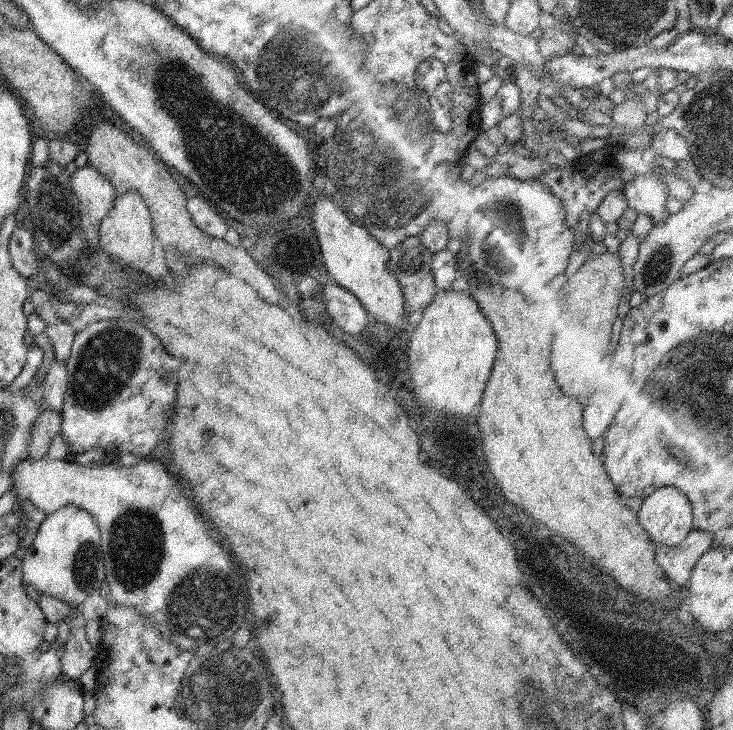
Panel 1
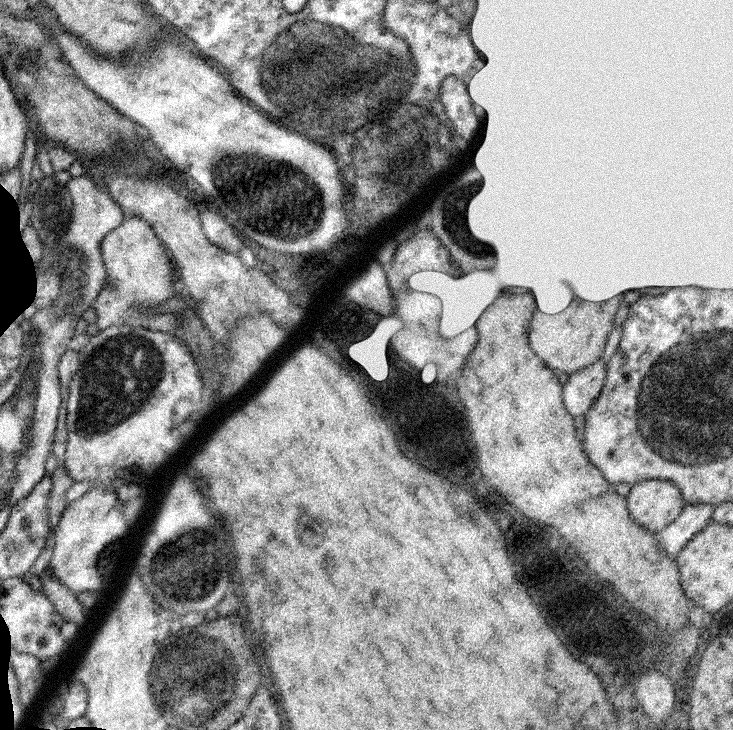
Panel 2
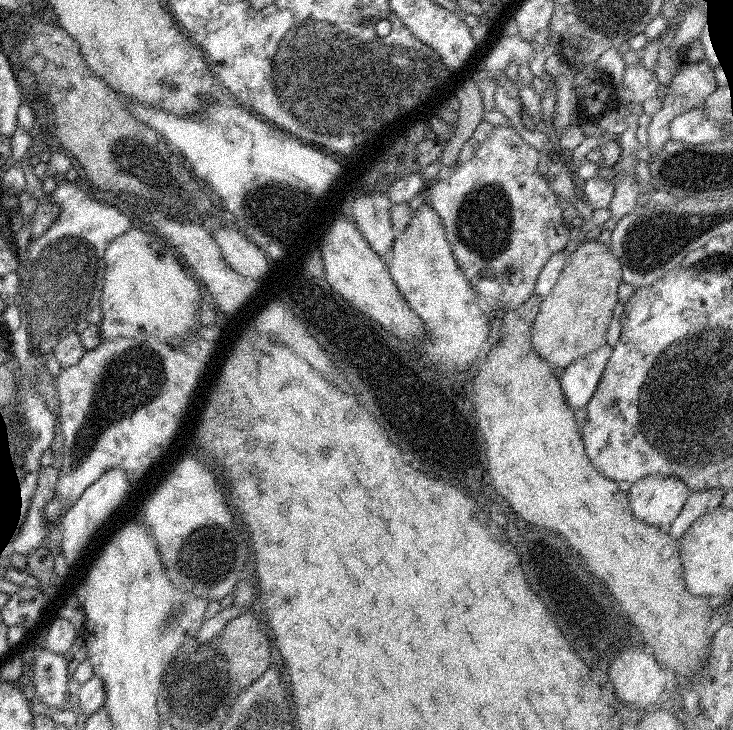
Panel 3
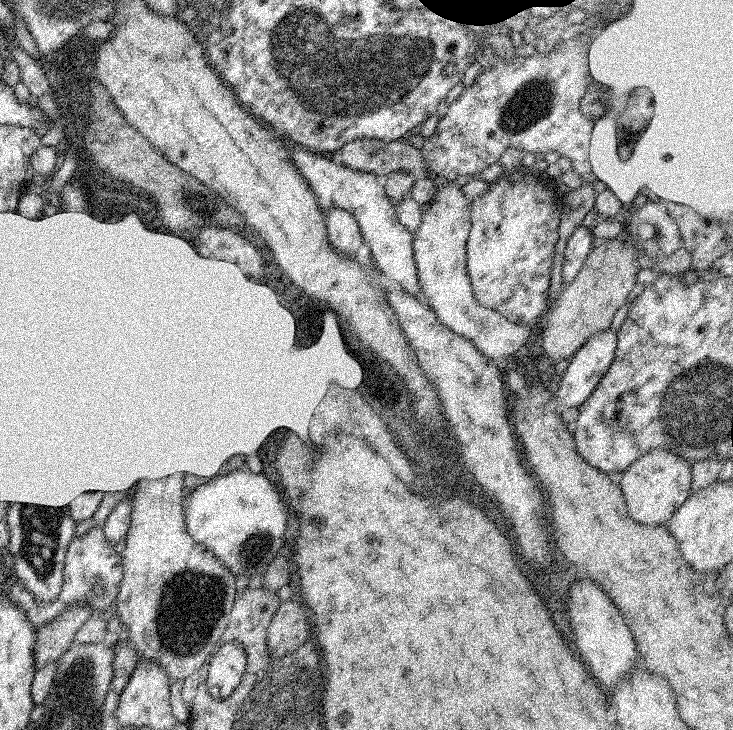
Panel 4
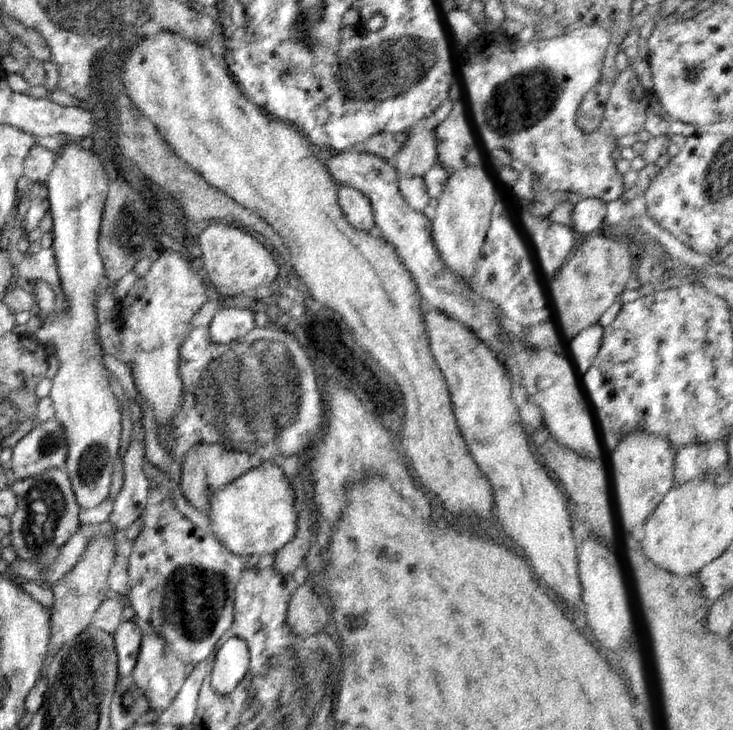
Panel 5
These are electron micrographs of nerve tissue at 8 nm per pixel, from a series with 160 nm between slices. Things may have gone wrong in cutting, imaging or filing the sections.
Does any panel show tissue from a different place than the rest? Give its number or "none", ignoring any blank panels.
none

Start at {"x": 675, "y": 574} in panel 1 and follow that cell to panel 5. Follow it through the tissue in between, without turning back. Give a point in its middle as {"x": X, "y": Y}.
{"x": 695, "y": 460}

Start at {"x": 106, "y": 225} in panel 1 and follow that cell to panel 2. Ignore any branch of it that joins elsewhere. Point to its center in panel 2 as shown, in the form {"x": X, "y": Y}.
{"x": 139, "y": 270}

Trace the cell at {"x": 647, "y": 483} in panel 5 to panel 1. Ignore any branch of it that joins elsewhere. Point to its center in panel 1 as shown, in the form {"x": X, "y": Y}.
{"x": 665, "y": 515}

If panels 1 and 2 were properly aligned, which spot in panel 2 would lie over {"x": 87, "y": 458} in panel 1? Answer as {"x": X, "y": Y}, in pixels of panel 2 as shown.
{"x": 106, "y": 470}

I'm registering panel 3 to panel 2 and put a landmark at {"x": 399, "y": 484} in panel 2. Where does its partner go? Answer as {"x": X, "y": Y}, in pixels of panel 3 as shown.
{"x": 406, "y": 489}

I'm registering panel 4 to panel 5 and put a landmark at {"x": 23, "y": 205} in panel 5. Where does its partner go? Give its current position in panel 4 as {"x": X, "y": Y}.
{"x": 20, "y": 206}

